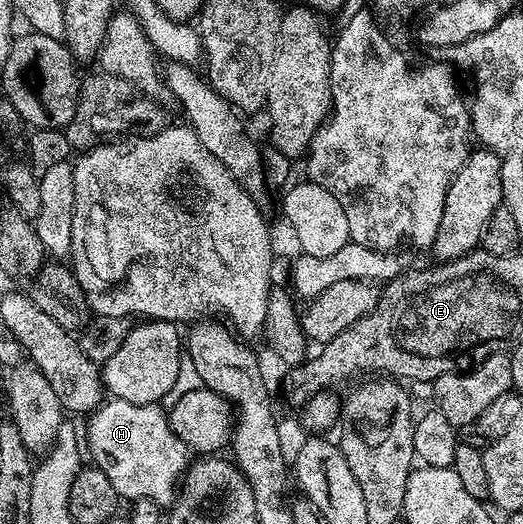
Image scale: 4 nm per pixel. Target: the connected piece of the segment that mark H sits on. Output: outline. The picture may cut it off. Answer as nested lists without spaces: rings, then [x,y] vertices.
[[[113,398],[102,401],[96,410],[88,415],[89,427],[83,430],[83,442],[87,454],[93,457],[92,465],[111,480],[118,499],[129,498],[135,503],[146,498],[160,508],[173,505],[174,497],[179,489],[179,483],[191,462],[190,451],[178,440],[169,427],[169,415],[160,405],[136,406],[127,400]]]

